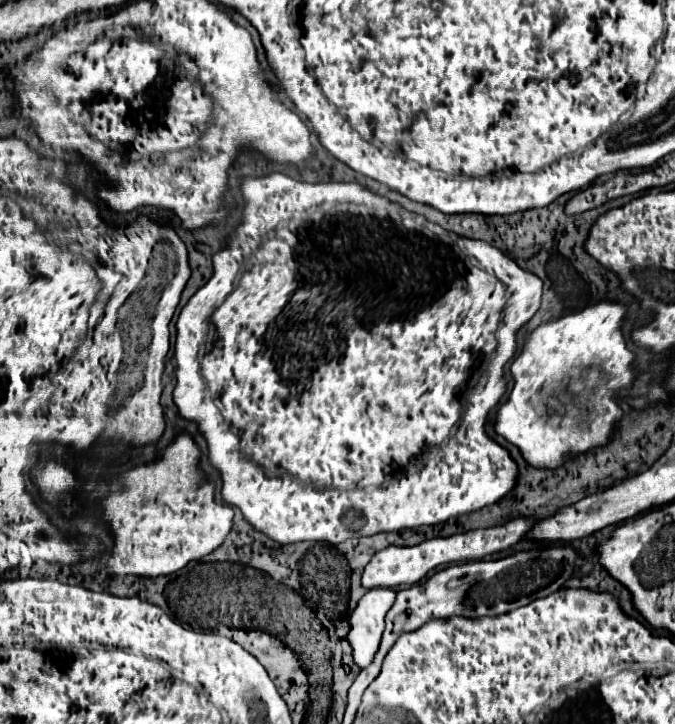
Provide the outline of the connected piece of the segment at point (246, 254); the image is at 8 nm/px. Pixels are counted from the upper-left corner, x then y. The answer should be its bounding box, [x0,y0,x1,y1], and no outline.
[174,173,542,545]

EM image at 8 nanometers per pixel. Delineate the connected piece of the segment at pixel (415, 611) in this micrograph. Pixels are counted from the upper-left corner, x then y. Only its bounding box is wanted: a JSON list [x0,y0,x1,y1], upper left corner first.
[350,543,580,699]

